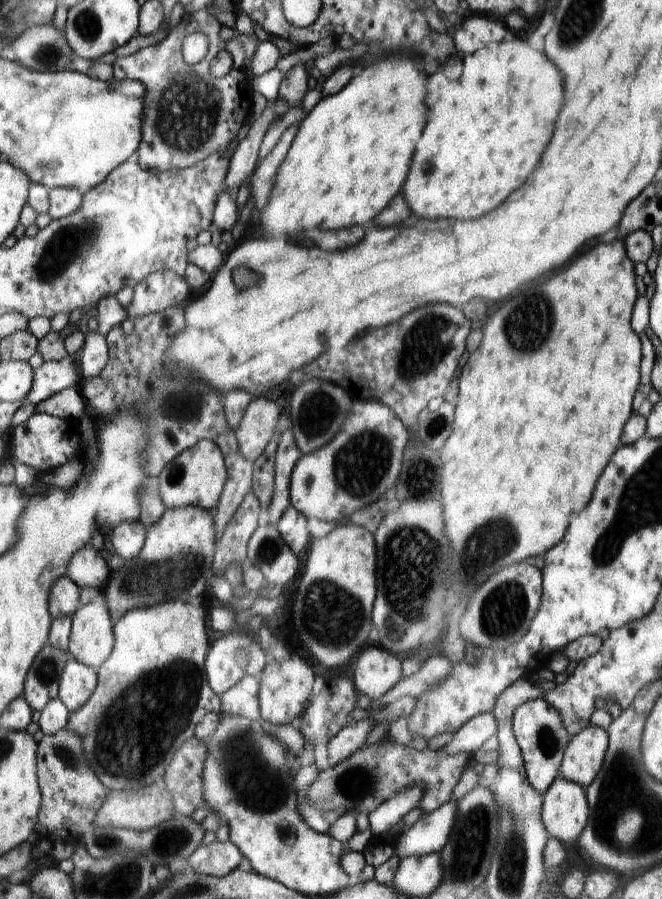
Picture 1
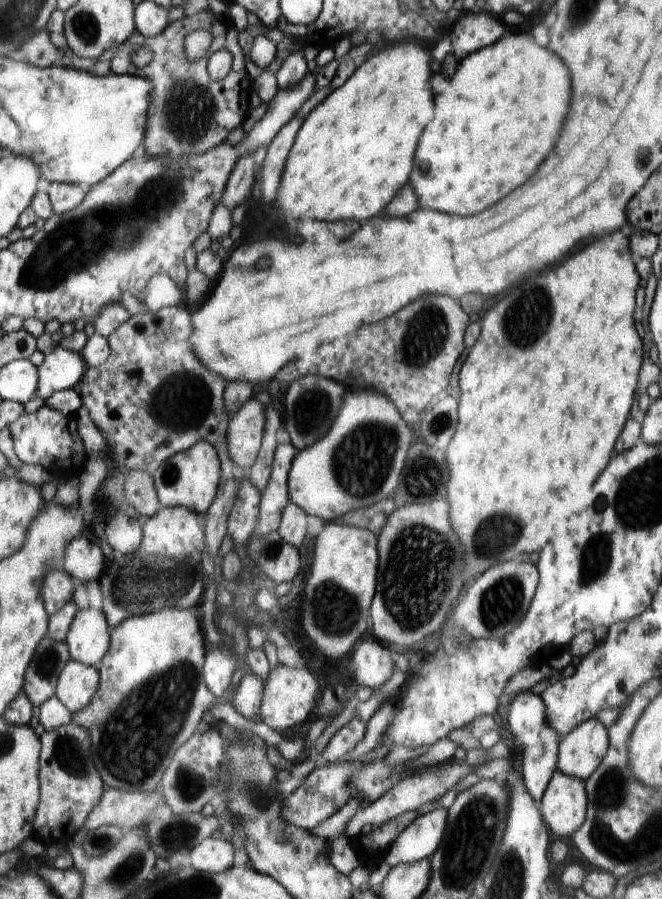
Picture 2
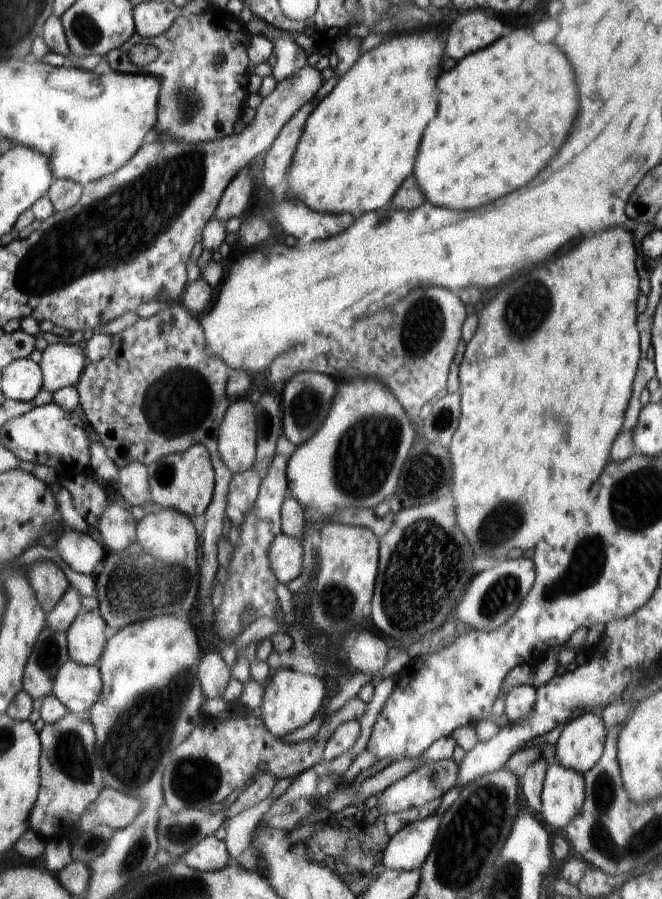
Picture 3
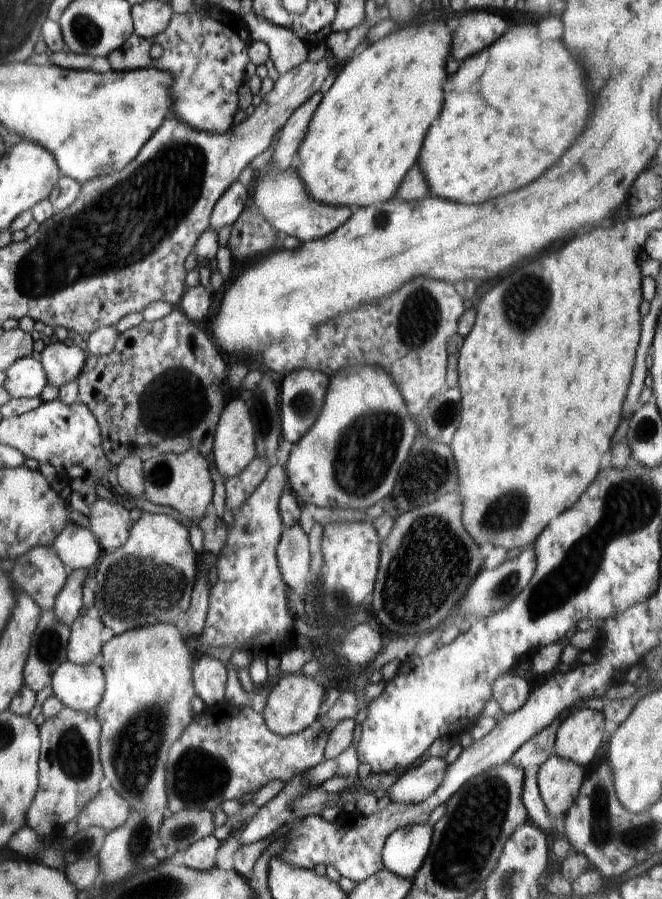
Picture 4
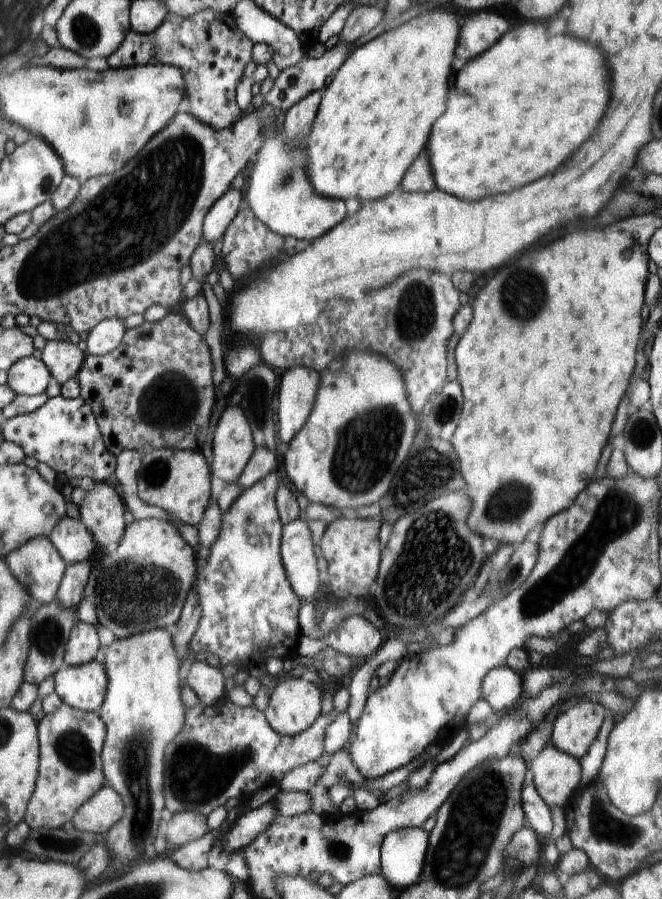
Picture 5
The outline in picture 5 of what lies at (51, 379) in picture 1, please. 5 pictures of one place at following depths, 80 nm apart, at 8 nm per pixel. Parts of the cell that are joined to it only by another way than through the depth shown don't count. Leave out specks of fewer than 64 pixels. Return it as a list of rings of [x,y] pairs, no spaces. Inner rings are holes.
[[[66,337],[46,341],[41,350],[41,360],[51,372],[52,378],[62,386],[69,378],[76,377],[82,368],[85,355],[77,344]]]

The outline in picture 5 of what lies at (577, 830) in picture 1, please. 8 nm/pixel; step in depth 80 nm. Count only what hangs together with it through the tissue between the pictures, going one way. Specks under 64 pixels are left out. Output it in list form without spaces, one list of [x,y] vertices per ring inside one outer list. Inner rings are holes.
[[[549,744],[529,763],[534,774],[533,785],[542,800],[551,809],[554,806],[564,808],[568,799],[580,788],[579,760]]]

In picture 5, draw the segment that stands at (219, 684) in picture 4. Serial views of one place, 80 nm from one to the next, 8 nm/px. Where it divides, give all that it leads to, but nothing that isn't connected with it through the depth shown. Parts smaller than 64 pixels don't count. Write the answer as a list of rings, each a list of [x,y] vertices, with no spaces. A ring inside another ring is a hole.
[[[194,661],[188,670],[187,685],[196,692],[203,705],[213,705],[225,700],[225,678],[220,669],[211,667],[207,661]]]

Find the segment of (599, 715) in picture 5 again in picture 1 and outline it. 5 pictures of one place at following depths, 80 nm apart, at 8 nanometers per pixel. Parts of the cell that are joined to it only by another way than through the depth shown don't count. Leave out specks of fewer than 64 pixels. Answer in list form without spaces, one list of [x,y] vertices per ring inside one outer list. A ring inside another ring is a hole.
[[[588,723],[575,734],[564,750],[559,774],[580,784],[584,789],[592,784],[602,768],[609,736],[604,729]]]

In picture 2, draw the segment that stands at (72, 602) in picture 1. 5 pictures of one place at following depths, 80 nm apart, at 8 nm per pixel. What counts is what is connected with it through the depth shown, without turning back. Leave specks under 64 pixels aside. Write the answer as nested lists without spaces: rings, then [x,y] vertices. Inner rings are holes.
[[[54,568],[44,576],[42,582],[42,593],[44,608],[48,614],[56,614],[58,610],[64,608],[64,604],[68,604],[73,600],[77,583],[60,568]]]

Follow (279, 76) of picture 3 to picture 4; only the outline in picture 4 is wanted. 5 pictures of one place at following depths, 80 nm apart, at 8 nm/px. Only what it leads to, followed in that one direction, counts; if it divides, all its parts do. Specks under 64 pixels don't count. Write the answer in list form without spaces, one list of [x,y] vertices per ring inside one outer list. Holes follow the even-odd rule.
[[[252,10],[244,19],[251,32],[251,40],[261,40],[268,45],[269,56],[280,76],[308,58],[308,48],[289,28],[260,19]]]

